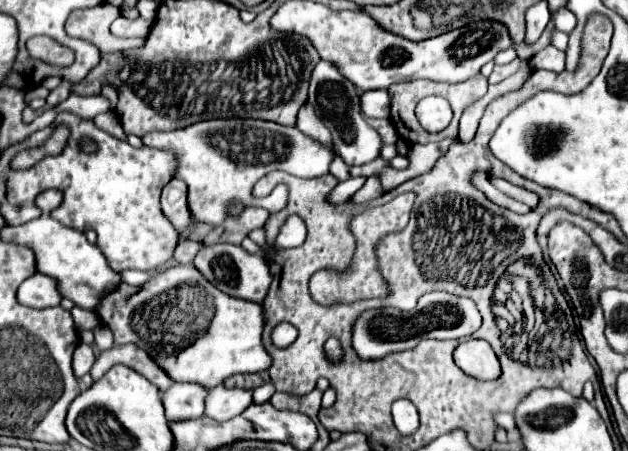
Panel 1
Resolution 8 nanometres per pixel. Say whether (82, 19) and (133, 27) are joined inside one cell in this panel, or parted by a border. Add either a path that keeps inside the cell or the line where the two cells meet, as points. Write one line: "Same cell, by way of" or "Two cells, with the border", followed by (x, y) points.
Two cells, with the border (121, 15), (111, 24), (111, 32), (115, 34), (115, 36), (146, 39)

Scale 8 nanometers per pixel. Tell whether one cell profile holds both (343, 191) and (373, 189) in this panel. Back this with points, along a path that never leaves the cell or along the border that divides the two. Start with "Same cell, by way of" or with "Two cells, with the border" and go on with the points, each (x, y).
Two cells, with the border (351, 198), (365, 185), (367, 178)

